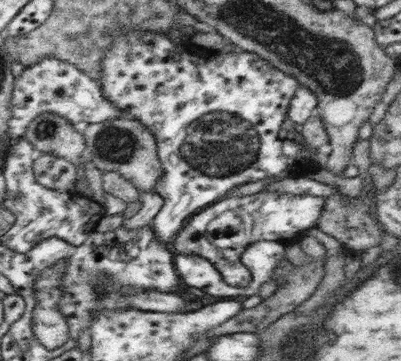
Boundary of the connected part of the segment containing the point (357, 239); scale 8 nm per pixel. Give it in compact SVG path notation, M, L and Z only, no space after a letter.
M339 188L324 197L324 207L318 222L318 229L327 235L334 236L348 252L361 253L369 248L378 247L382 242L383 230L370 215L370 206L359 197L355 197L354 200L350 197L350 201L346 200L346 195Z

